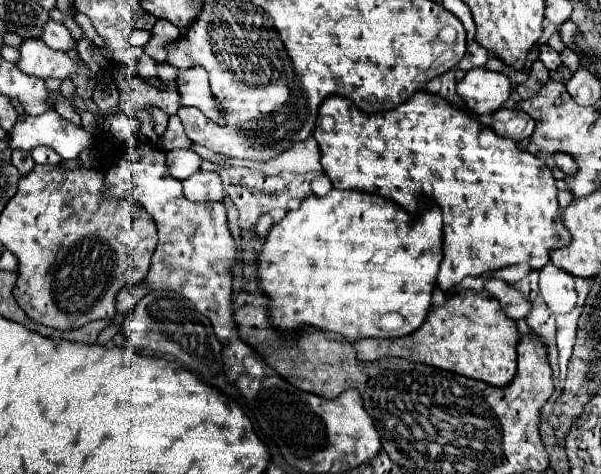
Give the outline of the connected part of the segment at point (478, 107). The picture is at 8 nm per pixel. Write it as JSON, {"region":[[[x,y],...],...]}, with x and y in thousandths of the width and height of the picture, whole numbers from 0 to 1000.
{"region":[[[784,146],[760,175],[760,196],[774,209],[777,226],[794,243],[824,238],[850,200],[850,171],[837,154],[810,146]]]}

